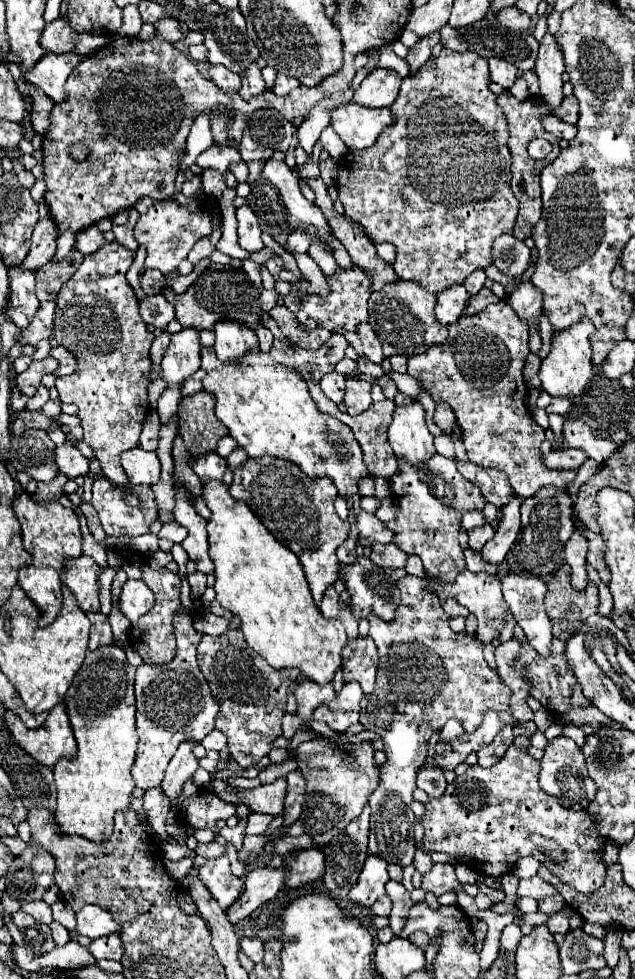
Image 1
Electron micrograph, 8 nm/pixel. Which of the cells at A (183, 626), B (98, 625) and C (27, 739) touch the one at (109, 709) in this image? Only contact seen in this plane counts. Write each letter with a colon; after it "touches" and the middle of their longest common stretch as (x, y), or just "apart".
A: touches (135, 729)
B: touches (100, 646)
C: touches (73, 734)

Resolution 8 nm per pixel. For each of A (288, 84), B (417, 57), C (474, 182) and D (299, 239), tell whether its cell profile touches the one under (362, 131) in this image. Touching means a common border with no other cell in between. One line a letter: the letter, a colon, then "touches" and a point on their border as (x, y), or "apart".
A: apart
B: apart
C: touches (378, 136)
D: apart

